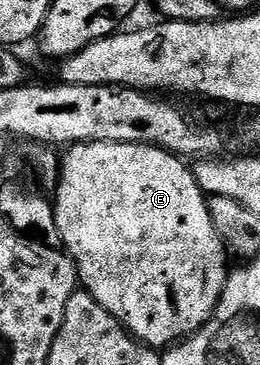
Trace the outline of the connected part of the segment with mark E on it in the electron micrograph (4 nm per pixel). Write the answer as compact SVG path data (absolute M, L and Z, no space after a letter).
M76 142L66 151L67 155L62 155L61 169L59 171L59 184L54 187L53 205L55 207L55 219L57 220L57 228L60 230L62 238L62 249L66 251L72 262L75 263L75 271L79 273L79 280L82 289L93 296L93 300L97 300L97 304L101 304L101 308L105 308L105 312L109 312L115 319L131 333L132 338L138 338L144 346L152 348L167 348L172 344L192 335L195 331L199 330L211 318L211 313L221 300L221 292L227 283L227 276L229 273L229 251L224 245L223 238L218 234L217 228L213 224L213 220L209 216L209 208L207 207L208 195L204 194L201 187L197 184L195 179L194 169L184 159L180 158L178 154L170 154L167 150L161 150L157 146L143 146L141 143L137 144L121 144L120 142Z

